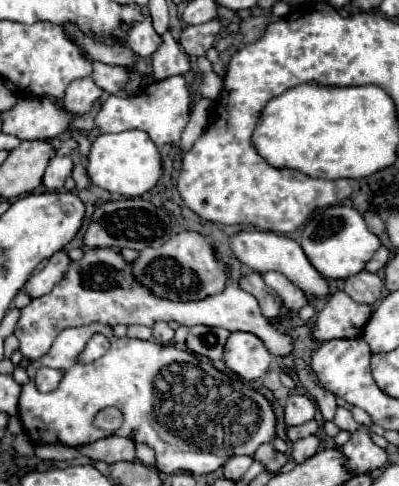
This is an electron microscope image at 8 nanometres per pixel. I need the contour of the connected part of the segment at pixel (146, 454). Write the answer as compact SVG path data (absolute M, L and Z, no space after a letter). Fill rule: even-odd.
M136 445L136 459L140 461L140 463L144 463L144 465L148 465L148 467L152 467L154 463L156 463L156 453L154 453L154 449L150 449L148 445Z

